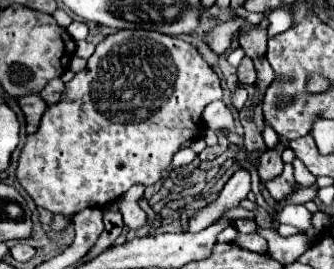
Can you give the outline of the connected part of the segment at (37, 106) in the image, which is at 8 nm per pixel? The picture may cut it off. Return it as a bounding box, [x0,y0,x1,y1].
[19,95,47,133]

